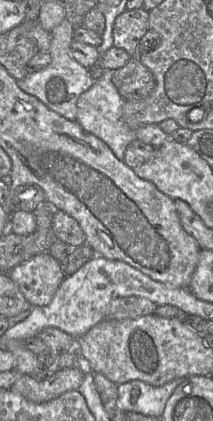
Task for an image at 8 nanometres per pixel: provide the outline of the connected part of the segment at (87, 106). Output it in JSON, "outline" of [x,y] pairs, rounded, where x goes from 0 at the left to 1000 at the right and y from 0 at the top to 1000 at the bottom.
{"outline":[[[493,166],[484,178],[446,190],[432,204],[385,221],[362,238],[357,290],[408,314],[488,335],[540,371],[577,382],[596,347],[643,330],[634,309],[577,285],[577,249],[587,238],[554,221],[526,192],[535,166]]]}

